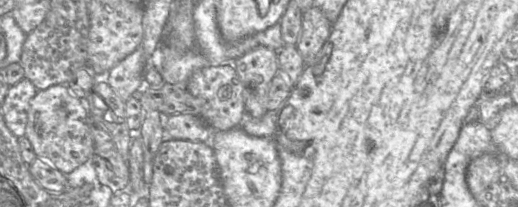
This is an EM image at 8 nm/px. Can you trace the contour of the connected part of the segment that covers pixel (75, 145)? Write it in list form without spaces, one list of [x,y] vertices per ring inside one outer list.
[[[52,85],[37,90],[30,101],[25,136],[38,158],[49,162],[65,175],[91,160],[95,148],[88,108],[71,93],[67,85]]]

